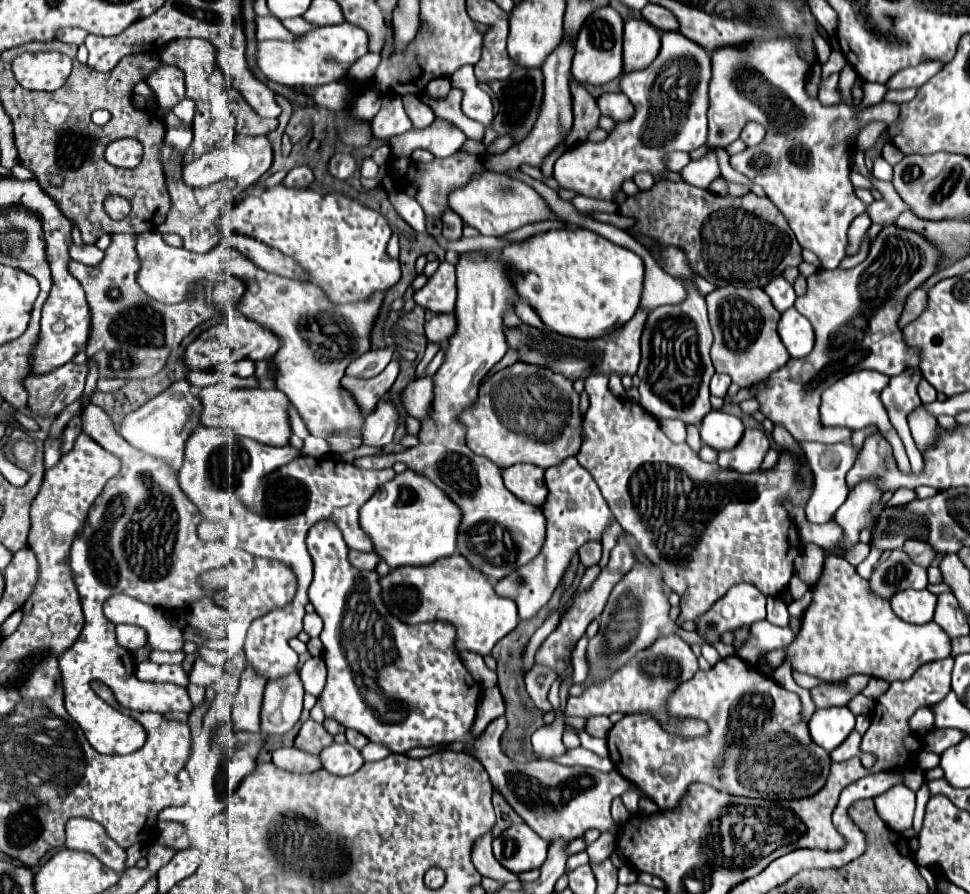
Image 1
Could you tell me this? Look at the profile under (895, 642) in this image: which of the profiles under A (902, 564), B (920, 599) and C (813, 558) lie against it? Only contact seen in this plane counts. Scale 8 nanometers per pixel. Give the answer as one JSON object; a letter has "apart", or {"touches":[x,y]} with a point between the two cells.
{"A":{"touches":[874,594]},"B":{"touches":[903,619]},"C":{"touches":[820,572]}}

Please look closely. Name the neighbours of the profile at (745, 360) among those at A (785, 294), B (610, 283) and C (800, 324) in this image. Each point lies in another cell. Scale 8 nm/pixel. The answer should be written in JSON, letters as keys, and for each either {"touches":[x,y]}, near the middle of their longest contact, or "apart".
{"A":{"touches":[771,301]},"B":"apart","C":{"touches":[780,338]}}

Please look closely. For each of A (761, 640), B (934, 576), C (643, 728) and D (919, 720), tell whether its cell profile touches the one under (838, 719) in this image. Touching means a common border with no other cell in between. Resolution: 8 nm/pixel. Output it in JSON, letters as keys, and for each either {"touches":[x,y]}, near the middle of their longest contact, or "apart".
{"A":"apart","B":"apart","C":{"touches":[815,741]},"D":"apart"}

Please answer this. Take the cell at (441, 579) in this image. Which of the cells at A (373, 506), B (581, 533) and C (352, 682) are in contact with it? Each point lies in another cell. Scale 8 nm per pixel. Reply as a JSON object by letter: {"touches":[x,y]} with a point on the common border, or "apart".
{"A":{"touches":[423,565]},"B":{"touches":[508,599]},"C":{"touches":[419,623]}}

